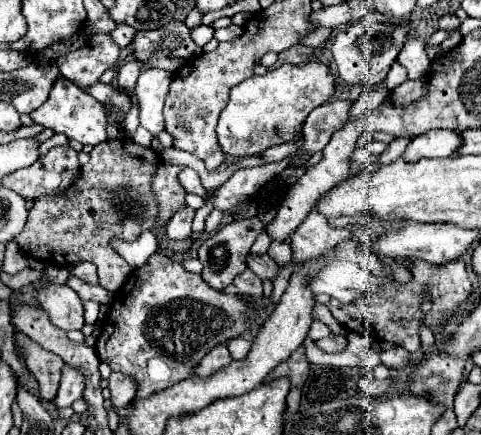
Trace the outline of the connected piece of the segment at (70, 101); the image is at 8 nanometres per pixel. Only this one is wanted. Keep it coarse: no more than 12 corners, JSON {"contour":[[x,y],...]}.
{"contour":[[60,76],[36,124],[96,146],[106,108]]}

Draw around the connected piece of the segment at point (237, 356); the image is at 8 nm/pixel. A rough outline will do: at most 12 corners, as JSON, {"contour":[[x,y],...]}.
{"contour":[[238,336],[228,342],[234,360],[244,360],[252,338]]}

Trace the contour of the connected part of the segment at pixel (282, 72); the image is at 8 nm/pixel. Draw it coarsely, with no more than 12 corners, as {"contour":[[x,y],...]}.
{"contour":[[328,66],[236,84],[218,142],[234,158],[294,140],[334,94]]}

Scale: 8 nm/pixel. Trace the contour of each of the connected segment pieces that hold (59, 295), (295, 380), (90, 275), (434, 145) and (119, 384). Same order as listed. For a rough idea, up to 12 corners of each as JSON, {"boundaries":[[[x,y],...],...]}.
{"boundaries":[[[66,284],[44,286],[38,304],[62,330],[82,330],[84,306]],[[302,346],[274,368],[266,380],[288,378],[290,394],[286,414],[298,408],[304,380],[308,378]],[[78,262],[70,272],[88,284],[98,284],[96,266]],[[454,130],[416,136],[406,160],[450,158],[462,144]],[[122,372],[108,378],[114,408],[124,408],[136,396],[136,384]]]}

